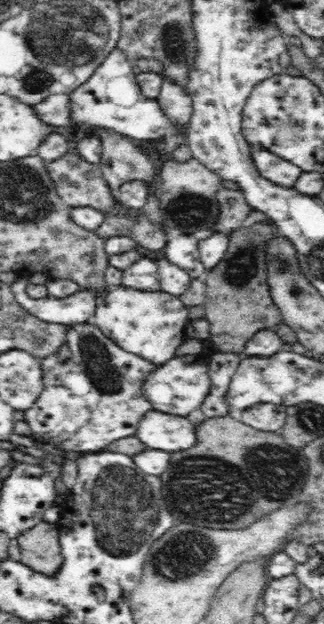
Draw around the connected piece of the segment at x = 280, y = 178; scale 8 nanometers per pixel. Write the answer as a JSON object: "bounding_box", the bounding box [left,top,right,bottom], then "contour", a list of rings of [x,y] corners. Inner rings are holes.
{"bounding_box":[250,146,303,188],"contour":[[[250,146],[250,158],[253,160],[253,166],[264,178],[284,188],[294,187],[303,172],[299,166],[256,146]]]}

